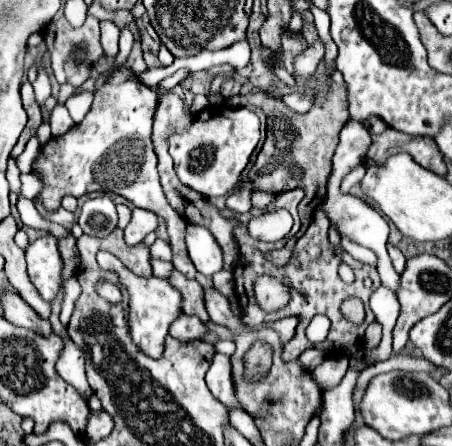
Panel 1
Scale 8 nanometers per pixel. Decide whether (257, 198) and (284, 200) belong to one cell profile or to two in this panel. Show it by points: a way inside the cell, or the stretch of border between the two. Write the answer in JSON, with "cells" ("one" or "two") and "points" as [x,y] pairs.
{"cells":"two","points":[[266,210],[267,207],[274,201],[275,195]]}

